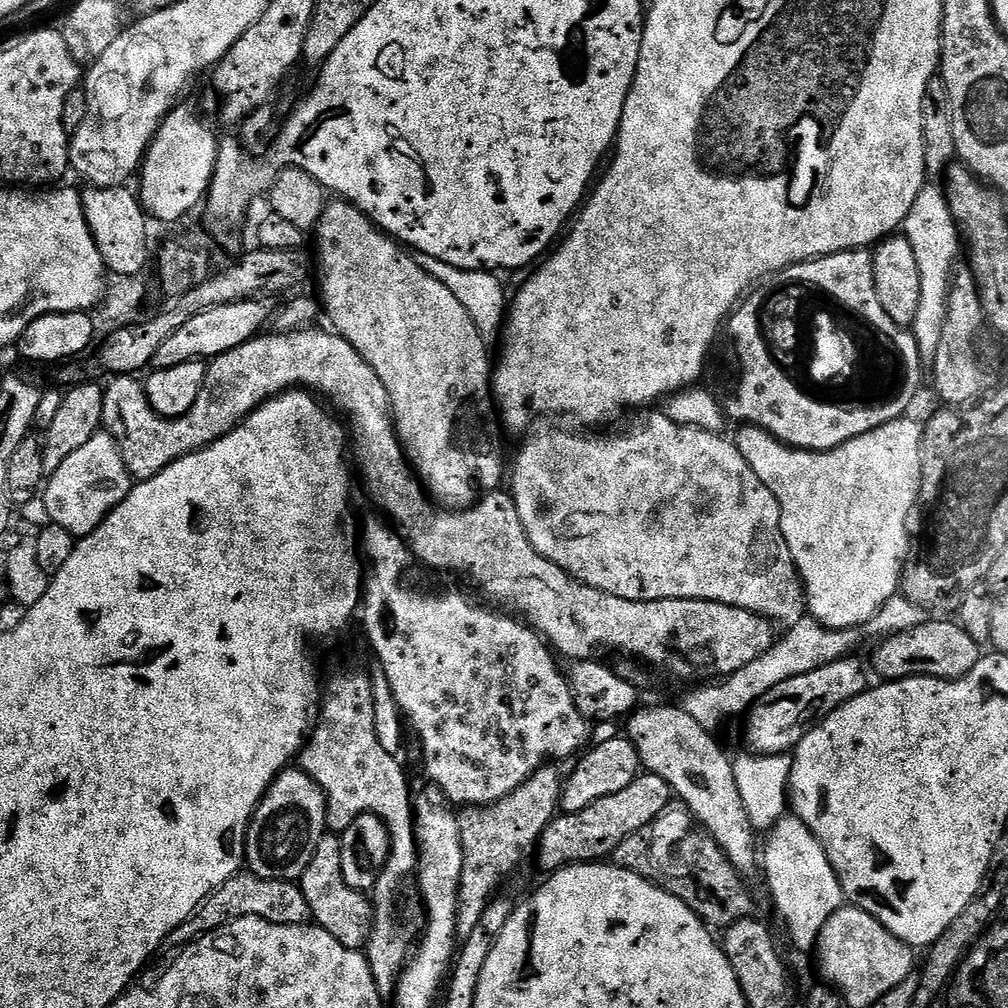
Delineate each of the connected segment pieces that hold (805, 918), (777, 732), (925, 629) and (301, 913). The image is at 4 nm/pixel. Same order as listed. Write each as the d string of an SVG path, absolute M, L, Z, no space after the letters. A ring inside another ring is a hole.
M786 814L767 833L768 845L763 845L762 860L768 863L768 888L776 895L776 912L784 919L784 924L792 928L792 936L800 948L811 949L820 936L822 926L830 920L830 914L845 907L844 891L838 882L838 874L834 866L830 866L830 858L826 858L826 850L818 837L808 829L794 814Z
M846 655L820 669L779 682L770 689L747 713L748 725L744 728L744 740L748 743L747 751L757 756L783 756L791 753L802 742L802 738L806 738L806 734L814 725L821 724L826 717L834 714L834 710L838 710L838 706L850 702L850 698L858 698L858 694L867 692L870 687L868 672L864 669L863 662L855 658L855 655Z
M928 618L909 632L885 636L875 645L876 672L885 681L907 676L937 676L940 680L961 680L979 662L982 646L952 618Z
M241 870L231 876L217 892L213 892L192 917L178 926L178 930L171 932L167 943L173 944L176 950L183 949L204 933L213 932L215 928L229 924L231 920L241 920L247 916L257 916L275 924L307 924L311 915L306 894L302 894L299 883L258 878L251 870Z

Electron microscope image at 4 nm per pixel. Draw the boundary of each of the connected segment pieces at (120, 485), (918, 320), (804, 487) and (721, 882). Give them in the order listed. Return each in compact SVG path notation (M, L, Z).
M101 430L94 434L94 438L90 438L90 442L86 442L86 446L74 450L74 454L70 454L70 458L66 458L66 462L62 462L62 466L58 466L56 472L51 473L43 489L42 500L44 496L44 508L48 511L47 519L51 523L70 530L74 537L83 538L104 523L106 517L128 497L133 487L132 475L126 470L126 462L122 462L122 454L114 438L109 432Z
M925 183L924 188L914 198L914 206L910 206L910 214L902 225L902 234L910 242L914 250L914 259L918 261L918 274L922 277L922 298L918 302L918 314L914 314L914 322L910 334L914 342L918 342L918 354L921 365L931 366L934 354L938 354L938 342L944 325L944 310L948 306L948 286L950 277L957 267L956 255L962 252L962 232L956 226L956 219L947 198L942 195L935 183Z
M901 418L886 422L886 426L878 426L878 430L870 430L858 438L850 438L837 448L825 452L807 452L801 448L791 448L782 443L778 437L767 432L759 426L744 426L737 436L734 436L736 449L750 462L750 470L762 478L762 482L778 498L780 507L780 525L782 534L786 538L786 546L790 546L790 554L794 558L796 569L800 571L800 581L804 583L806 593L806 608L818 623L827 628L852 628L874 618L882 610L884 604L891 596L900 592L900 578L904 575L904 562L908 558L910 545L908 545L908 519L912 516L912 507L917 507L920 498L920 479L922 478L922 438L924 437L924 424L921 421Z
M679 802L669 804L650 826L634 830L634 834L612 852L611 859L619 868L637 872L651 884L686 902L686 906L713 930L729 928L734 922L753 915L752 892L744 885L747 884L745 877L737 872L711 834L696 823L692 811Z

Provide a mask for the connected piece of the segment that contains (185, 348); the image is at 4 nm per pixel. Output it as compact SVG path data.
M264 298L254 300L239 300L233 304L223 304L214 306L210 310L202 310L202 314L194 314L182 330L175 334L170 334L166 342L158 349L158 354L154 354L151 367L153 369L169 368L178 366L187 360L207 361L209 358L215 358L242 346L253 336L261 331L264 323L269 323L270 308L268 312L269 301Z

